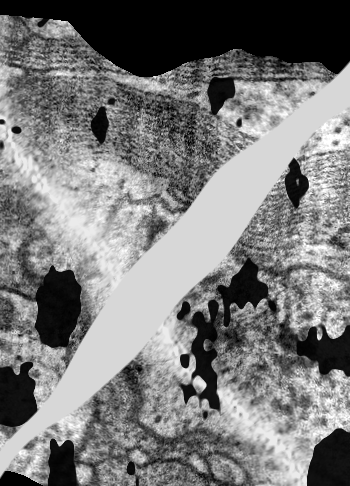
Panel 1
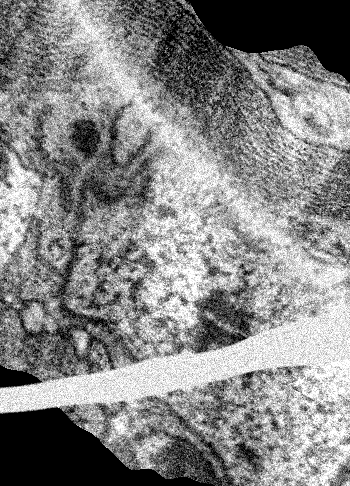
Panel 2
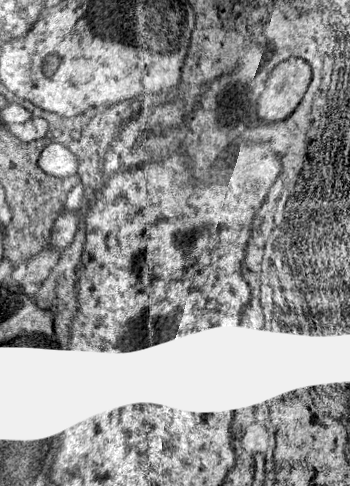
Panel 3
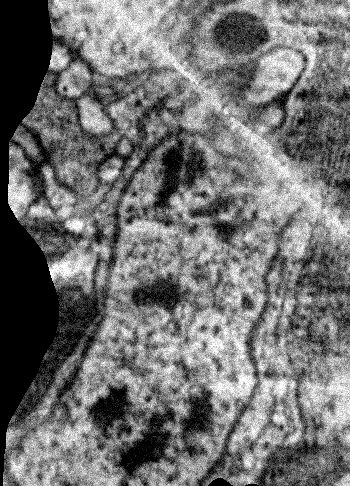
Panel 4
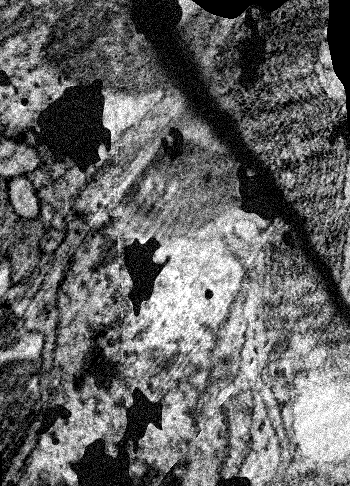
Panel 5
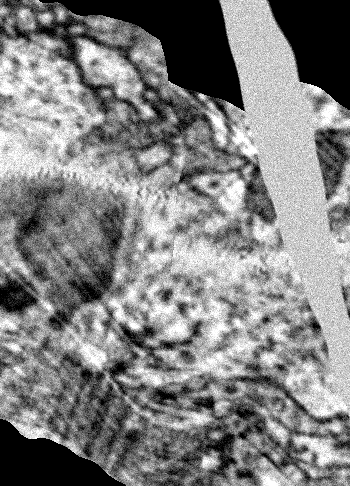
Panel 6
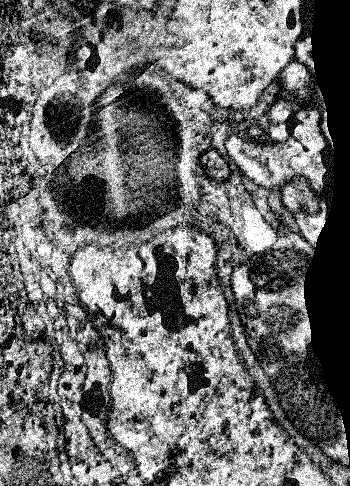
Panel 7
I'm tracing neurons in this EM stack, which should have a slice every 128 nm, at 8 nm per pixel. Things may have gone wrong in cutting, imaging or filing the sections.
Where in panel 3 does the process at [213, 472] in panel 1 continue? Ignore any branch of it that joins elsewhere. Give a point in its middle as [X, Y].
[65, 228]

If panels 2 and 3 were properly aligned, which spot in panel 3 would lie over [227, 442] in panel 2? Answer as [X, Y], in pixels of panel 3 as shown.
[67, 452]

